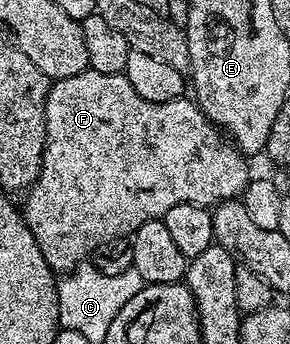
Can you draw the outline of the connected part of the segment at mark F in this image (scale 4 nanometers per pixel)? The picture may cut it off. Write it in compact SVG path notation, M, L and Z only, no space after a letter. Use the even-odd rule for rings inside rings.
M89 69L74 77L55 80L48 88L48 104L46 105L46 141L48 144L44 146L44 160L38 177L32 182L31 187L27 188L26 194L23 196L23 198L25 197L24 203L22 202L24 220L30 233L34 233L34 241L38 241L38 249L42 249L42 257L46 257L46 265L50 265L50 269L57 273L72 272L91 256L94 249L98 249L98 245L109 243L111 239L130 237L139 227L146 225L146 221L163 219L166 209L174 209L174 205L193 203L199 207L211 208L217 203L232 201L243 196L244 188L250 182L248 167L244 164L245 156L231 142L224 143L223 138L225 139L225 136L204 116L204 112L191 98L181 97L161 103L146 101L142 97L138 97L134 85L130 85L130 81L123 73L111 75Z

